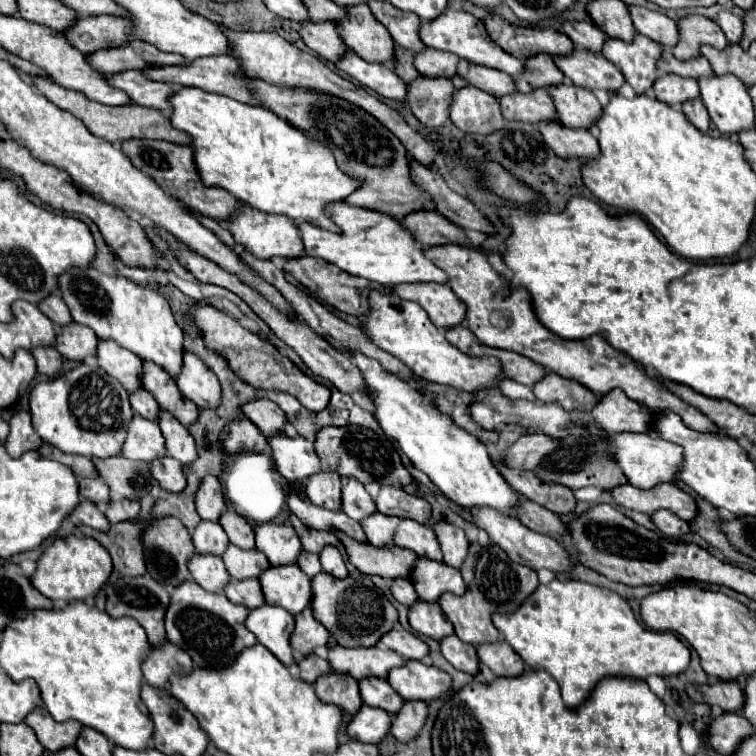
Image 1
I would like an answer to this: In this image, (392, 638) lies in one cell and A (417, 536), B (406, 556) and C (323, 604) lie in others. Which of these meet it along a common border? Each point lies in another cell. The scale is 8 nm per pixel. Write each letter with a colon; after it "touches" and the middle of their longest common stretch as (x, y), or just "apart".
A: apart
B: apart
C: touches (386, 633)

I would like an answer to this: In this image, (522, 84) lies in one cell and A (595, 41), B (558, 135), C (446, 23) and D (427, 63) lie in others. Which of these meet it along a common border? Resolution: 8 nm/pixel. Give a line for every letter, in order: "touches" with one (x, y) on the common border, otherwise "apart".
A: apart
B: apart
C: touches (521, 70)
D: apart

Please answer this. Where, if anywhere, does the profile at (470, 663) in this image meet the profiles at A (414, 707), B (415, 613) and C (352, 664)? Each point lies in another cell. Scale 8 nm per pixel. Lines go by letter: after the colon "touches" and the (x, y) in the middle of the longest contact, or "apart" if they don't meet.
A: apart
B: touches (446, 635)
C: apart

